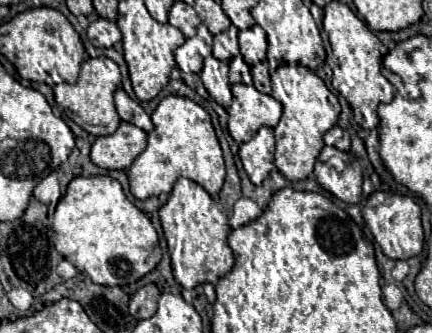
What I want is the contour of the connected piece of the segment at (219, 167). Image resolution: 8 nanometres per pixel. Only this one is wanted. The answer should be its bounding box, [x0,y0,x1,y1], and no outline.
[127,95,225,199]

